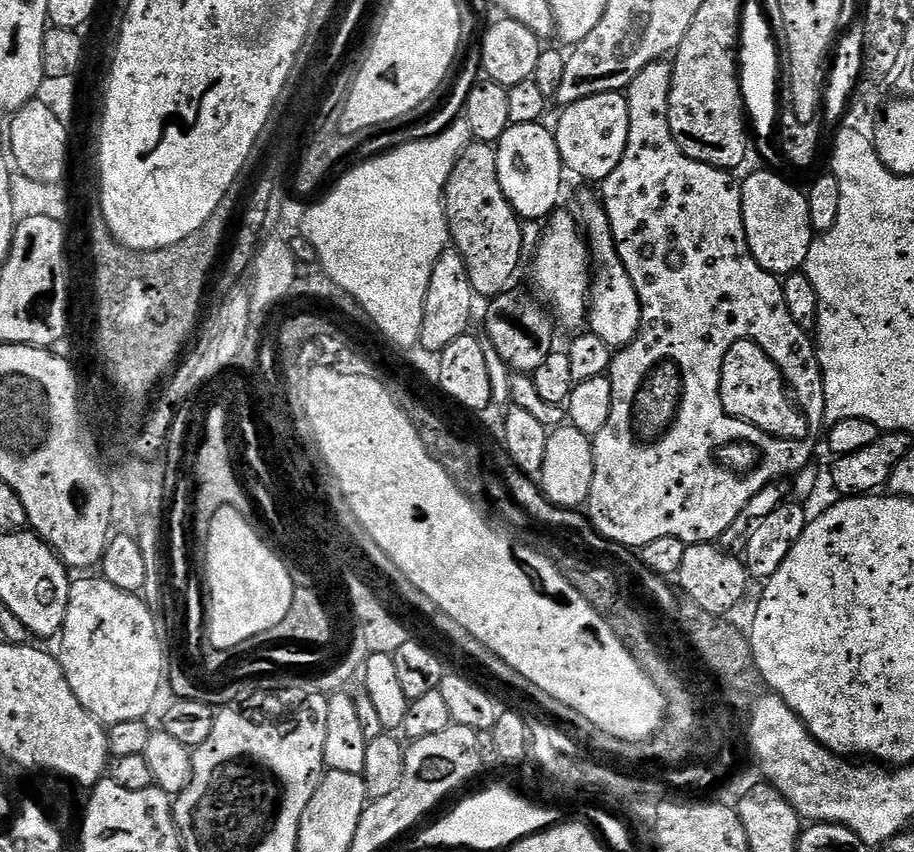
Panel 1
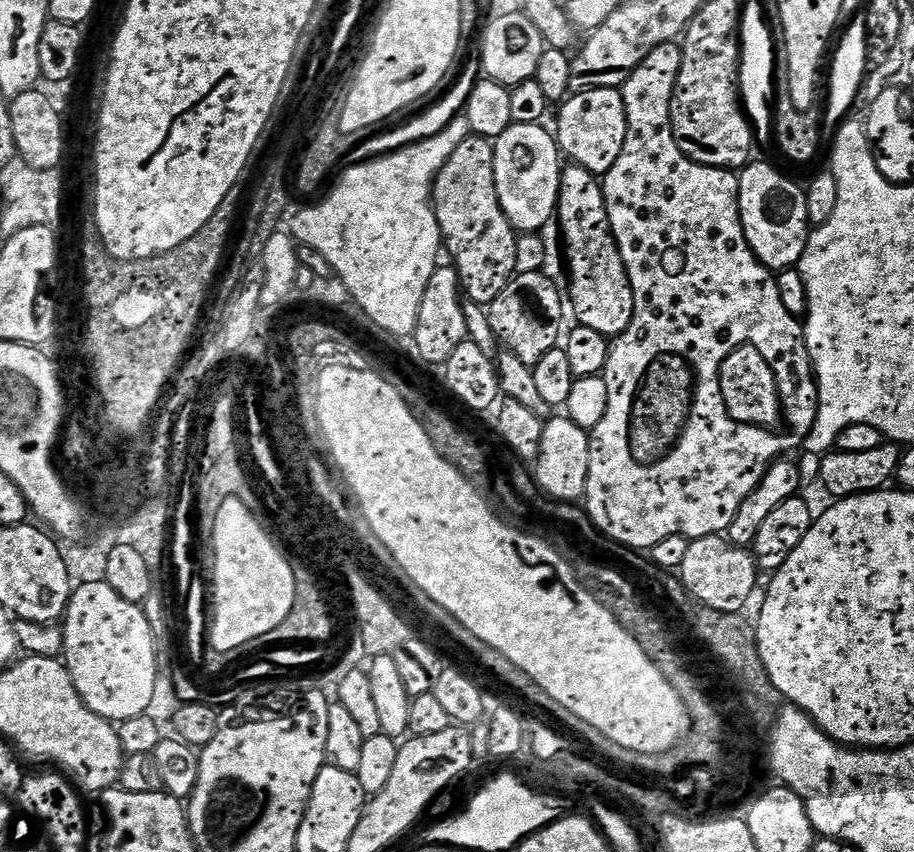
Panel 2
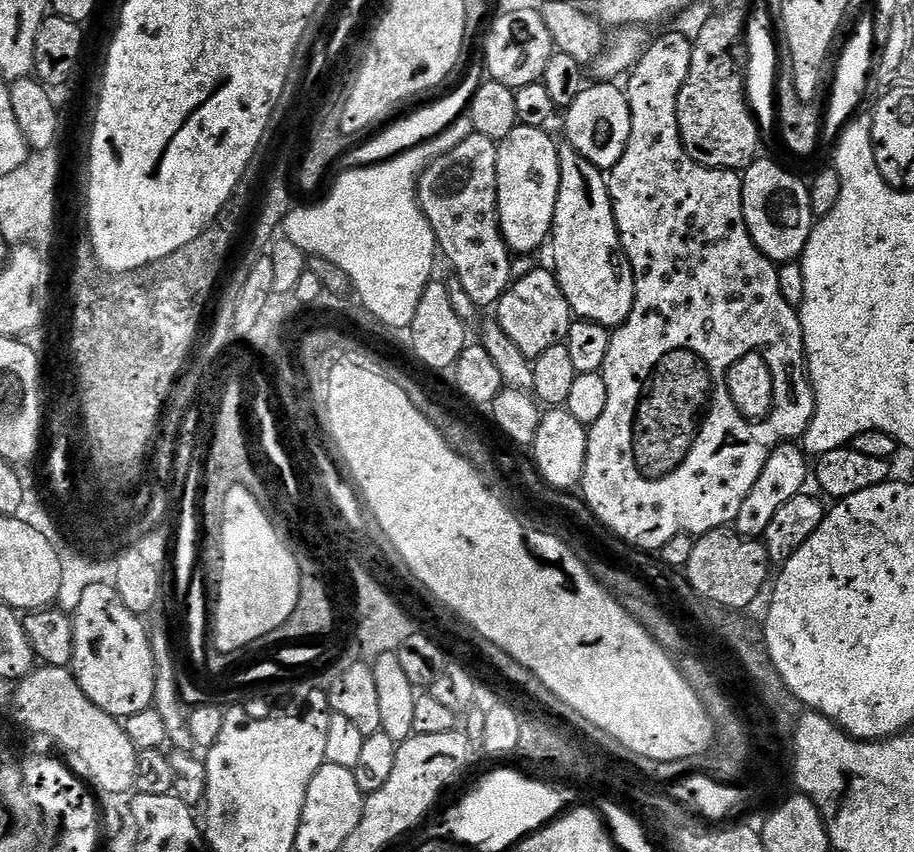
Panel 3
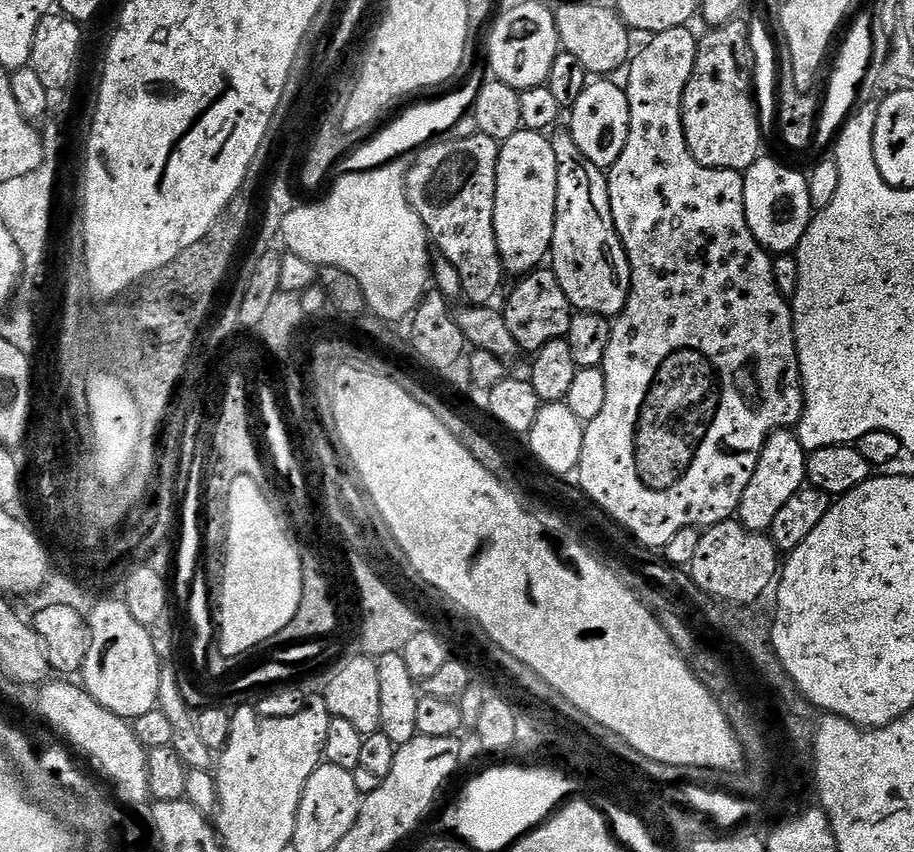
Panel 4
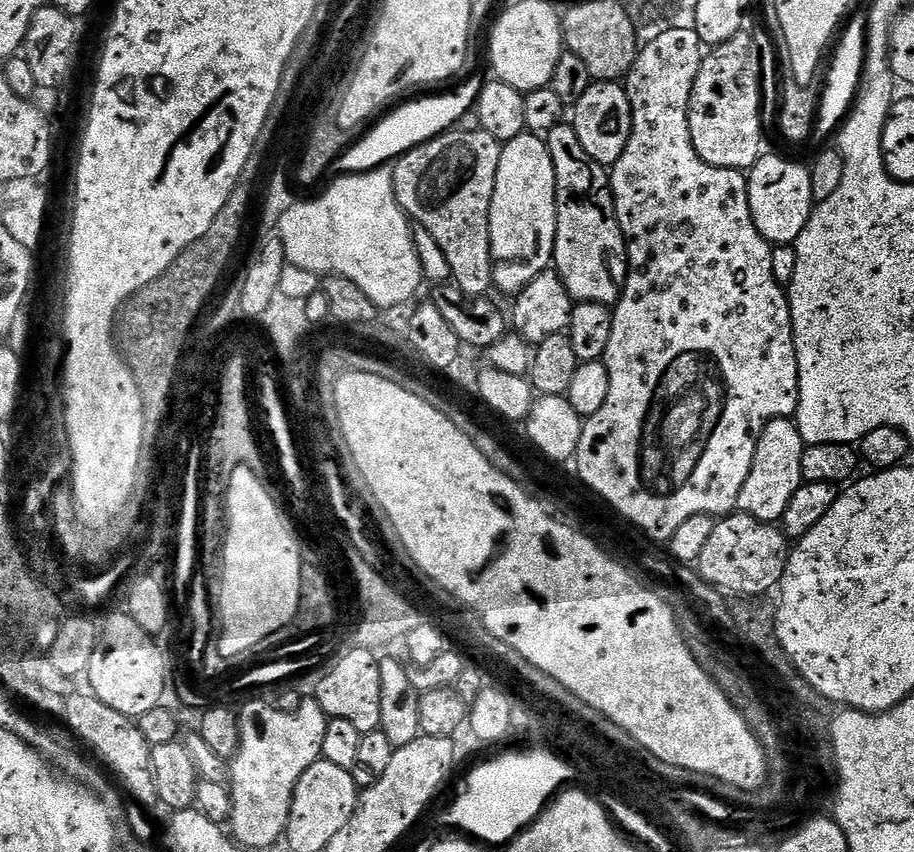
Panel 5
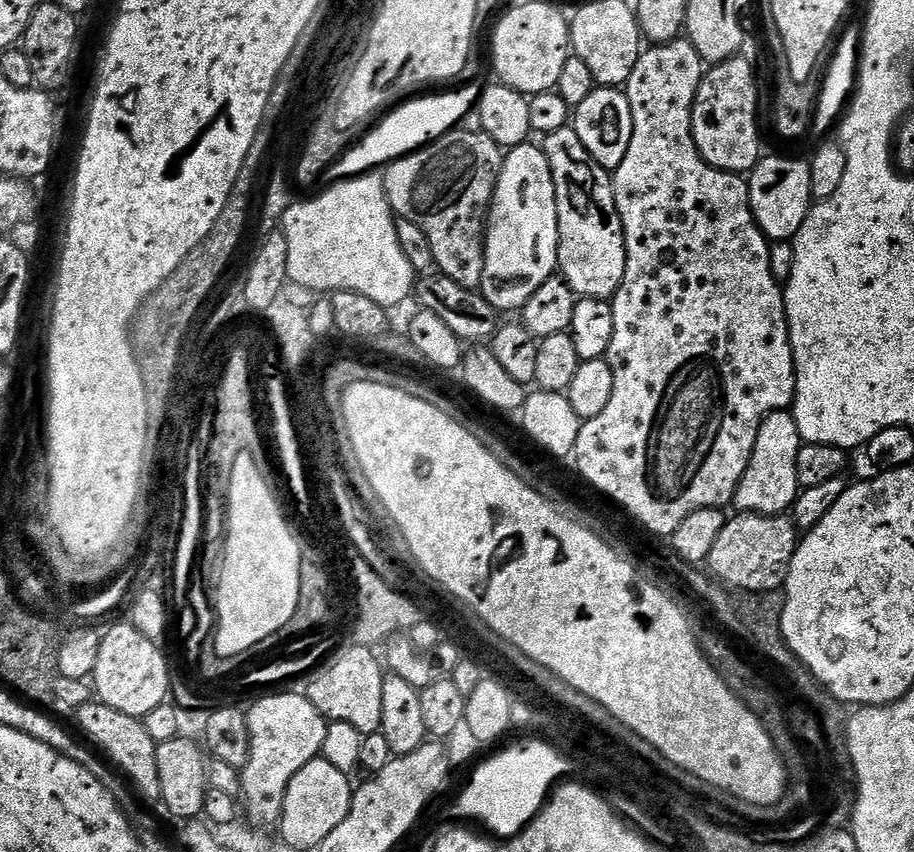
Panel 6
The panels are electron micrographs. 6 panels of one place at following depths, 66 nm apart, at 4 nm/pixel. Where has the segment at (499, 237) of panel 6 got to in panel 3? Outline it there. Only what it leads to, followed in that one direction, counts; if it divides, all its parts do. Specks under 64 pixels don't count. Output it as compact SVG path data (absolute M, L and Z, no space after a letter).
M520 124L498 144L498 214L504 241L513 253L536 252L552 234L558 202L558 144L543 128Z

